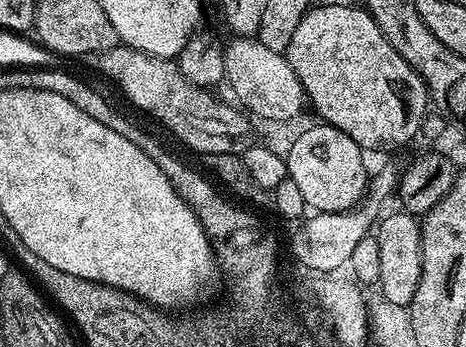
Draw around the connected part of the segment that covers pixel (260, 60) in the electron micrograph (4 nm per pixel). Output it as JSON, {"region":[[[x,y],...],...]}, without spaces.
{"region":[[[233,36],[230,42],[223,46],[225,55],[225,76],[224,81],[233,89],[233,94],[238,98],[236,101],[250,115],[258,114],[261,118],[266,118],[269,122],[289,122],[292,118],[297,118],[301,114],[301,109],[306,109],[307,99],[303,88],[299,84],[299,76],[291,68],[291,64],[285,59],[282,51],[272,51],[267,48],[256,37],[253,36]]]}

